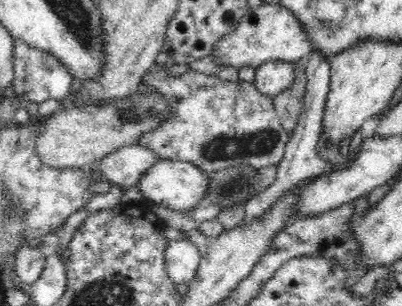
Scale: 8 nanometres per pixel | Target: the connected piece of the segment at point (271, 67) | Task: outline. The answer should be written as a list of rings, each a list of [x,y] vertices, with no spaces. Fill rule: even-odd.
[[[271,60],[256,68],[254,84],[262,94],[274,98],[293,85],[295,65],[293,62]]]

